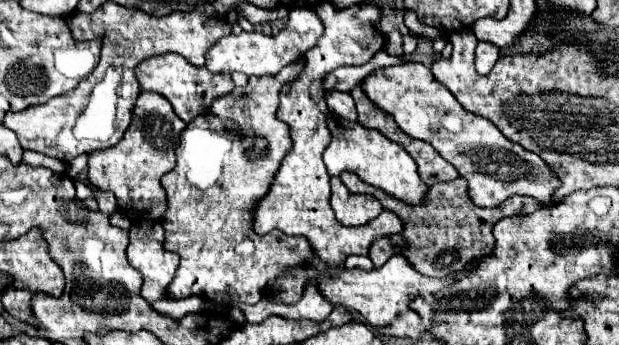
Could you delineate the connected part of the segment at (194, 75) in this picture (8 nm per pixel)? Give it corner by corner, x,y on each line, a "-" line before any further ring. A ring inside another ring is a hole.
163,54
163,56
153,56
153,58
147,58
143,60
137,70
137,80
141,84
143,90
151,90
151,92
157,92
157,94
163,94
171,106
175,108
175,112
185,120
185,122
191,122
195,116
201,114
201,110
209,108
209,104
221,96
221,94
227,94
233,90
233,82
231,82
231,76
227,72
223,74
213,74
209,72
205,66
203,68
197,68
193,64
189,64
183,56
179,54

